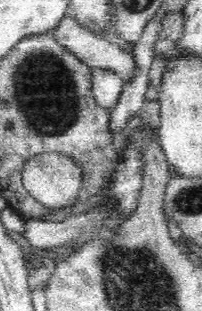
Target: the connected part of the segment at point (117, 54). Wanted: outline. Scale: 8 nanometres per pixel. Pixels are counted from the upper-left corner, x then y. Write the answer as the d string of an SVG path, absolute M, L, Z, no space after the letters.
M65 17L56 28L56 39L70 49L90 69L103 68L114 72L124 84L136 76L138 65L134 53L124 50L114 42L101 38L92 30L82 26L74 17Z

